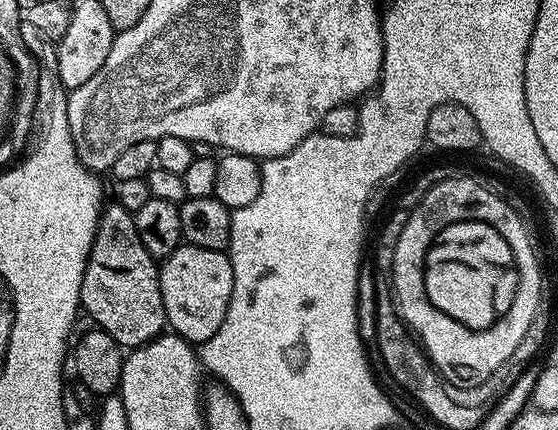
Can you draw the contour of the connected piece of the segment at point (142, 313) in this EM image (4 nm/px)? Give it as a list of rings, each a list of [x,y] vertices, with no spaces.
[[[114,201],[103,206],[98,232],[82,282],[81,310],[94,318],[93,326],[107,331],[123,349],[142,347],[167,330],[164,297],[158,280],[159,264],[144,249],[132,212]]]

